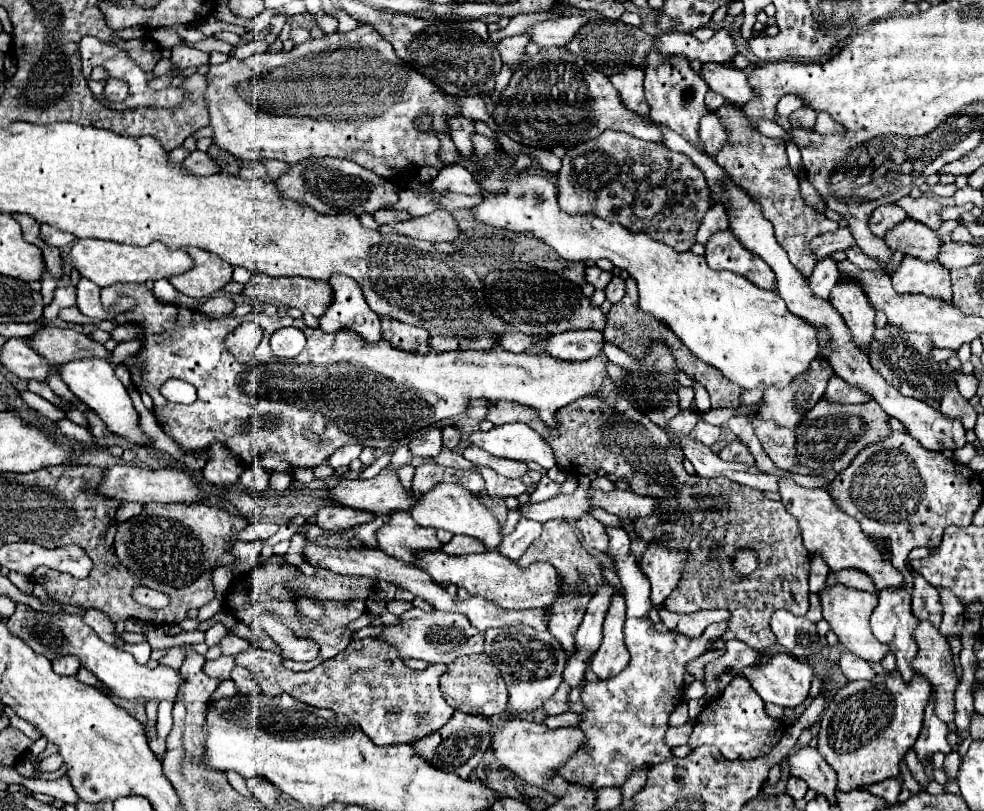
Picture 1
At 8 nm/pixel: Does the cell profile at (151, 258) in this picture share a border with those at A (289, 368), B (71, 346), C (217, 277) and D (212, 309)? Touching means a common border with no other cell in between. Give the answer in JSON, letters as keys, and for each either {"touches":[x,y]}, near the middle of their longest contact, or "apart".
{"A":{"touches":[122,282]},"B":"apart","C":{"touches":[188,269]},"D":"apart"}

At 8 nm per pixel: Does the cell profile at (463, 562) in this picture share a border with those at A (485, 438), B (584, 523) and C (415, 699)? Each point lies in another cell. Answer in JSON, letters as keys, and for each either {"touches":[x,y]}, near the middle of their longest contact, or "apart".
{"A":"apart","B":"apart","C":"apart"}

